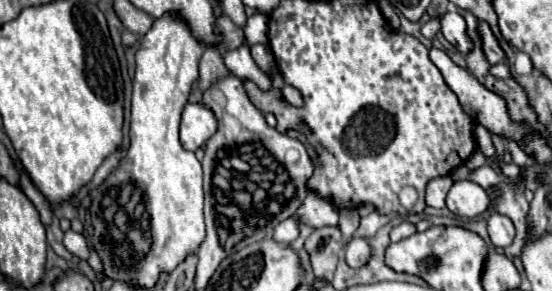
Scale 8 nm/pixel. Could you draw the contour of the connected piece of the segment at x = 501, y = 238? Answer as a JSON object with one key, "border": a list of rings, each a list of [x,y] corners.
{"border":[[[492,213],[488,217],[488,235],[494,243],[494,247],[508,247],[512,241],[514,241],[514,225],[512,221],[506,217],[506,215],[500,215],[500,213]]]}

